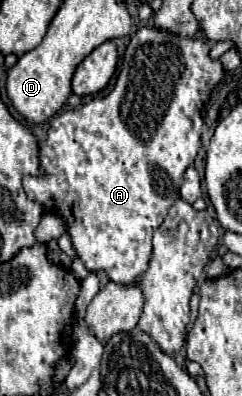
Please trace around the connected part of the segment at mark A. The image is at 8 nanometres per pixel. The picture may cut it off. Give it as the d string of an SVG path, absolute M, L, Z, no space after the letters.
M140 27L124 53L122 59L122 69L116 77L116 83L112 87L112 91L104 97L96 97L90 103L72 109L72 111L64 111L60 115L56 115L50 121L50 129L48 129L48 137L44 141L44 145L40 145L38 151L38 159L40 159L40 171L44 173L42 177L30 177L26 175L22 179L24 191L28 195L30 201L42 205L44 213L56 213L58 217L64 219L66 223L66 231L72 239L72 245L78 253L78 257L86 263L88 271L106 271L110 281L116 283L136 283L138 277L146 271L148 263L150 263L150 255L152 255L152 233L162 225L164 217L168 215L168 209L172 207L172 203L180 197L180 185L184 179L184 171L188 169L188 165L193 164L202 143L200 143L200 131L202 131L202 113L200 107L204 103L204 99L210 95L210 91L214 89L214 85L222 79L224 69L220 61L212 61L208 57L210 45L204 39L188 39L188 37L180 37L180 35L172 35L168 31L160 31L156 27Z

